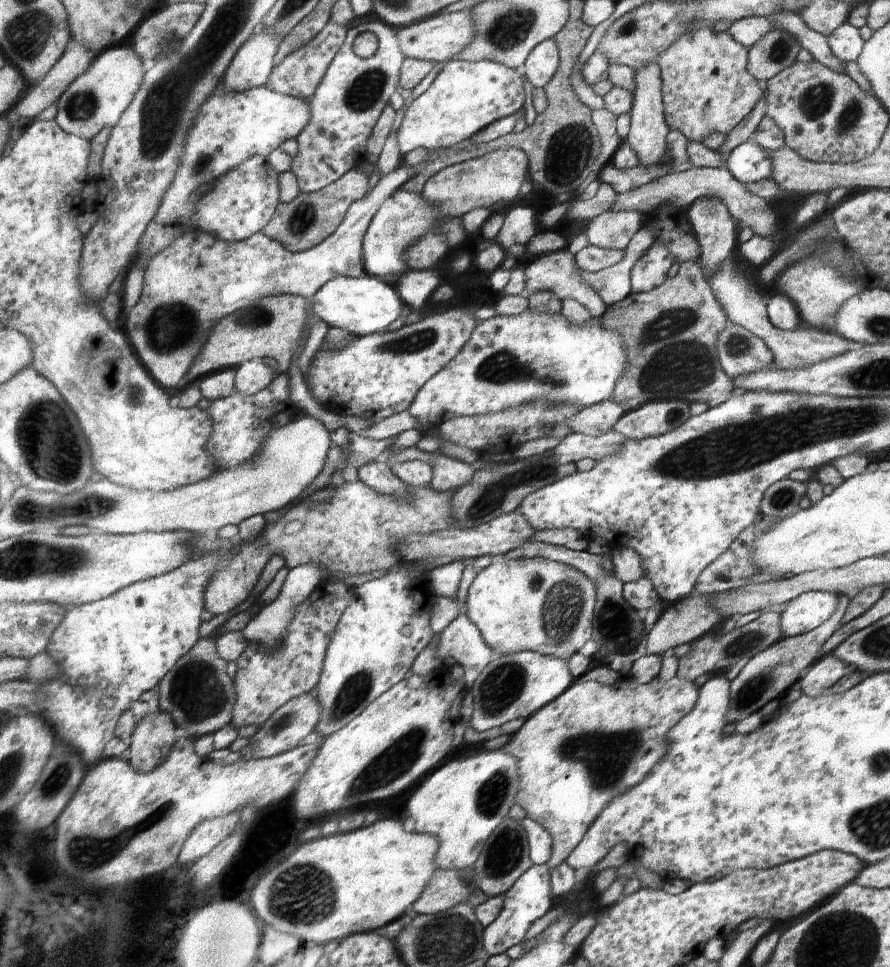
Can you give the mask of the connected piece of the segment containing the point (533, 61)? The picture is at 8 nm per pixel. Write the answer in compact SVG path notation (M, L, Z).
M553 38L543 40L525 63L523 73L533 88L544 88L554 78L558 66L559 47Z

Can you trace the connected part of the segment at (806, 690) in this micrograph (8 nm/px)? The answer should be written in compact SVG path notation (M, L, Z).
M829 653L808 668L806 676L799 680L797 687L801 690L801 694L820 696L836 684L849 669L850 667L842 660L838 660L836 656Z

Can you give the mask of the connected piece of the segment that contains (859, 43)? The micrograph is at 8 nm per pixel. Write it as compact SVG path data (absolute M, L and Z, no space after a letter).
M847 22L835 28L831 35L827 36L827 41L832 54L842 62L855 62L866 45L860 36L859 28Z

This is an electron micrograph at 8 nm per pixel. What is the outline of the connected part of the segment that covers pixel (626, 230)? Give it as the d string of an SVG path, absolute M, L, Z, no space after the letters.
M620 210L605 212L596 216L593 219L593 224L590 232L591 243L595 246L600 246L600 248L616 248L616 250L625 250L626 246L628 246L628 240L630 240L632 236L634 236L634 234L636 234L636 232L638 232L638 230L640 230L640 228L642 227L642 220L644 220L644 218L642 218L642 215L644 214L641 214L640 218L640 214L638 214L638 212Z

